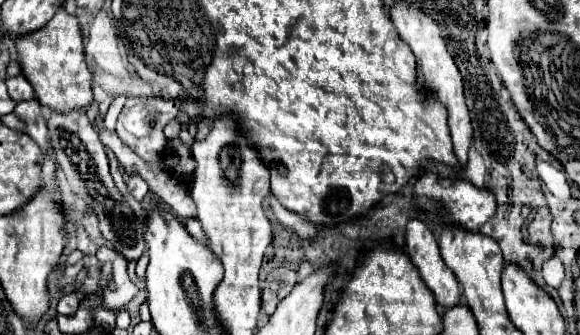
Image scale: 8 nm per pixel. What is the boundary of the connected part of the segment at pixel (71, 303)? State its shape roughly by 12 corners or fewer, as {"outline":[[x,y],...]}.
{"outline":[[72,292],[59,300],[57,311],[66,316],[77,311],[80,301]]}

